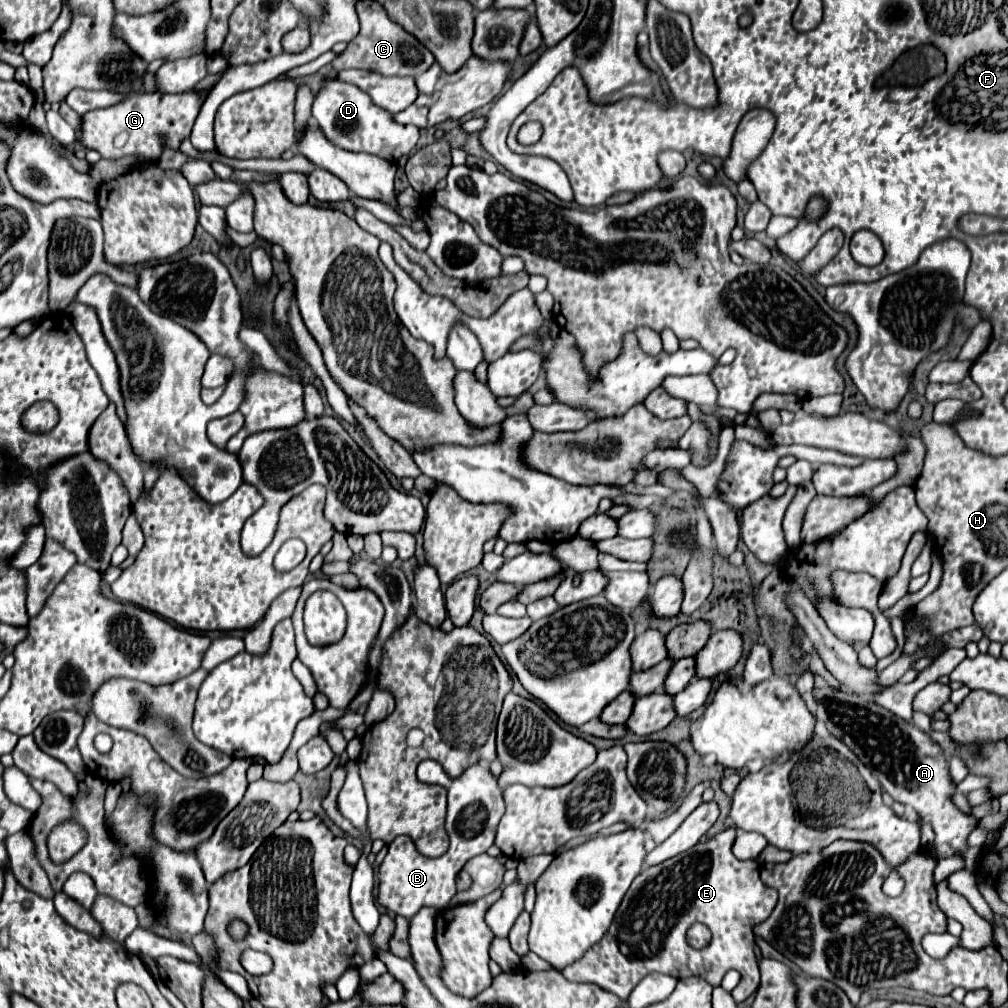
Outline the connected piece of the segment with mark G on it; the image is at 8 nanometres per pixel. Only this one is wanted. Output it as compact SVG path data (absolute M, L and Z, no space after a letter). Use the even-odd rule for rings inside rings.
M211 88L195 94L159 94L159 92L135 92L121 104L91 110L81 116L77 142L87 150L97 150L103 158L123 158L139 154L143 158L159 158L163 144L161 136L167 136L171 148L179 148L181 140L191 134L195 118L209 96Z

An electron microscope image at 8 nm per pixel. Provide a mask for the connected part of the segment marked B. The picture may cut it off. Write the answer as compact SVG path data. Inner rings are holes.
M479 764L467 768L459 778L451 778L449 790L449 808L445 828L451 838L449 850L439 858L425 858L417 852L413 840L409 836L399 836L389 844L389 852L379 866L379 886L377 886L377 902L393 914L411 918L421 908L445 908L451 898L457 894L455 880L465 862L477 854L487 852L493 846L497 824L505 812L505 802L497 780L491 776L489 768ZM479 804L485 810L485 824L479 824Z

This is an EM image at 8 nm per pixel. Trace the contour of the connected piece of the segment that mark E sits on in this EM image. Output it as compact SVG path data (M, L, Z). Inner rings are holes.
M727 828L721 834L713 836L711 840L695 844L691 850L687 850L683 854L677 854L653 868L643 870L633 882L651 882L651 886L629 888L607 934L597 944L593 944L581 960L569 964L563 970L563 976L571 982L593 982L593 984L601 986L603 990L609 990L609 992L617 994L619 998L627 1000L631 990L649 972L663 972L673 978L699 976L699 978L707 980L711 986L719 986L725 972L733 968L741 974L737 991L733 991L733 998L736 1003L747 1000L759 986L759 968L757 968L757 958L753 956L753 944L755 944L753 926L771 916L771 912L777 904L777 892L761 882L757 862L741 862L733 856L731 846L733 846L735 834L737 832L733 832L733 828ZM695 922L707 924L709 930L713 932L711 944L703 950L689 948L689 944L685 940L687 928ZM619 946L627 946L627 954L623 954Z

